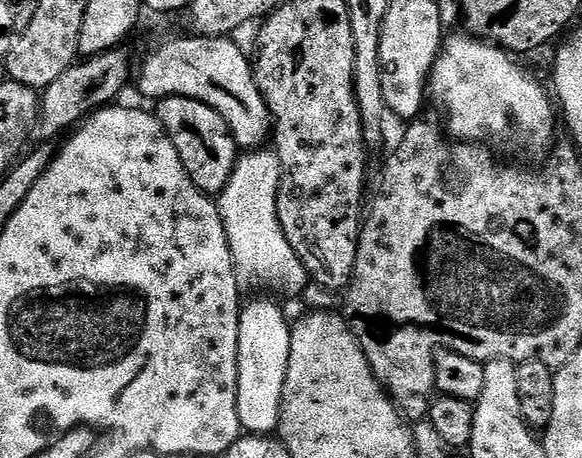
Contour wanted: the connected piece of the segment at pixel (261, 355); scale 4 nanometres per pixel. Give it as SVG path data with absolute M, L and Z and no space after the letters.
M254 301L242 311L238 324L238 398L236 411L243 430L250 435L270 435L282 414L284 379L288 375L291 322L274 301Z

